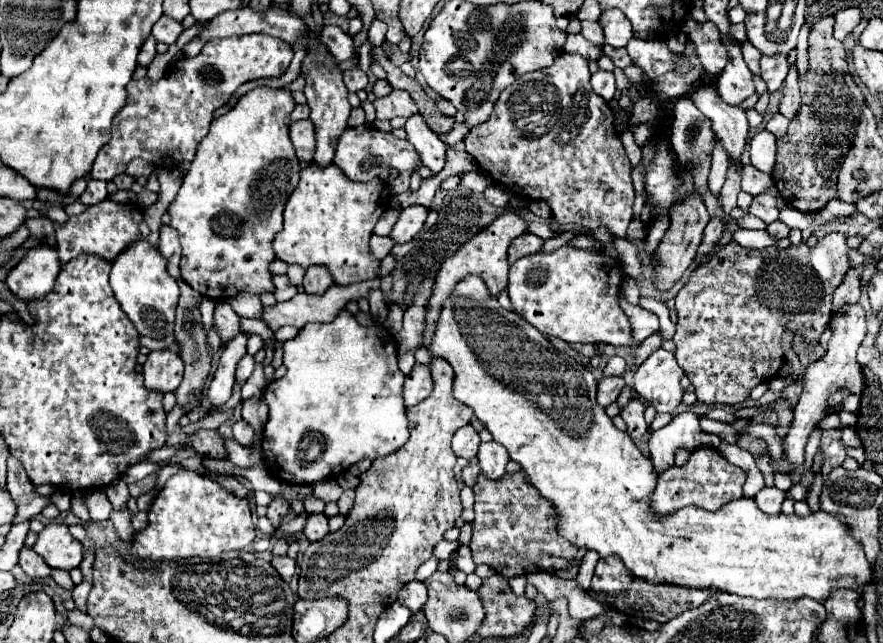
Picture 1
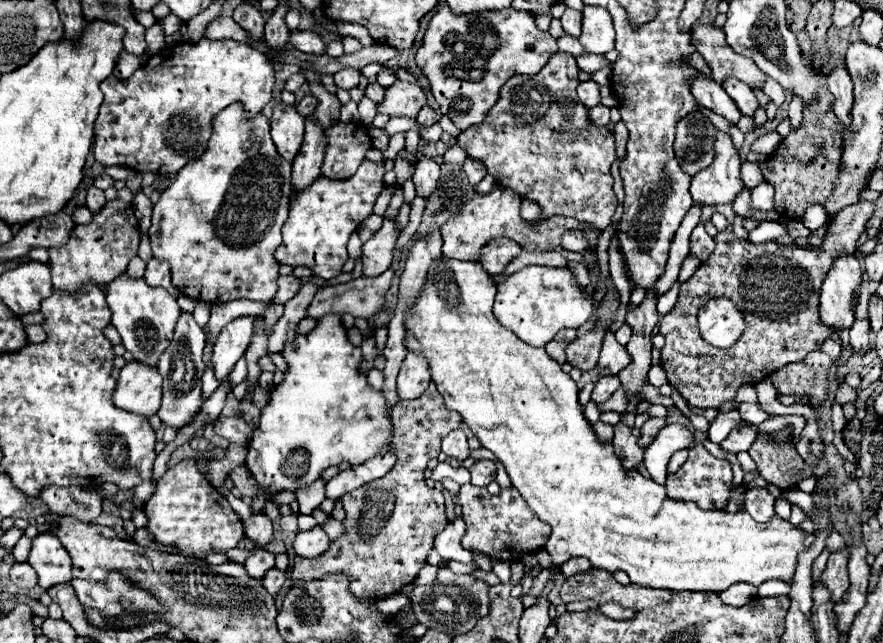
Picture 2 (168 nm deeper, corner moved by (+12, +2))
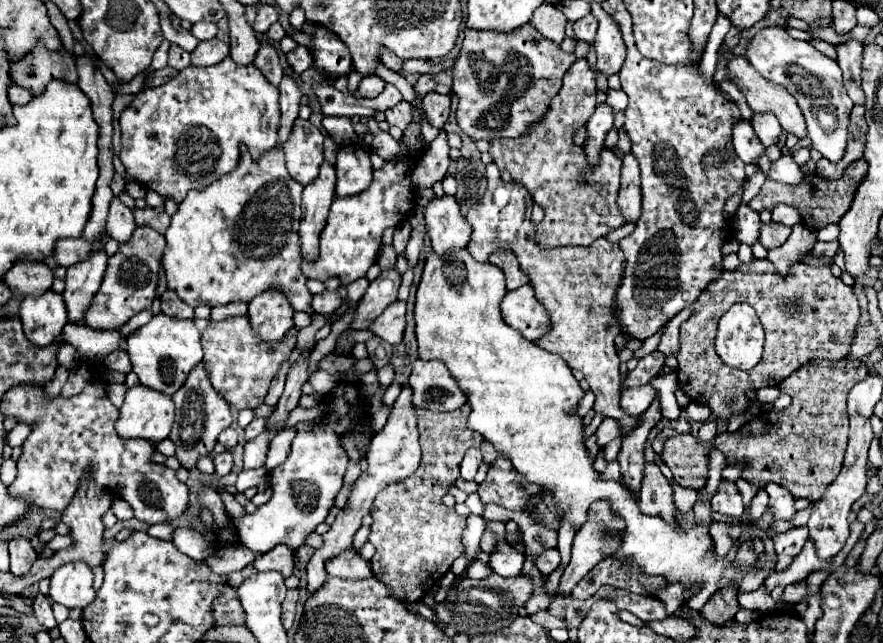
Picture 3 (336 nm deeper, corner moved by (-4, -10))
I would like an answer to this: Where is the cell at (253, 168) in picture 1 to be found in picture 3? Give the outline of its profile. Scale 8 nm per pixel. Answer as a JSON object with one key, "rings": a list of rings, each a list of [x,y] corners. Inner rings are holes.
{"rings":[[[272,148],[272,152],[266,152],[260,158],[260,162],[254,162],[248,152],[244,152],[244,160],[240,160],[240,168],[236,168],[236,172],[222,176],[202,192],[188,192],[164,234],[166,248],[162,264],[168,290],[174,290],[188,306],[196,308],[200,304],[224,306],[236,300],[250,302],[266,288],[282,286],[290,292],[294,310],[308,312],[310,316],[316,314],[310,306],[312,294],[306,288],[306,276],[300,268],[302,256],[298,246],[298,226],[302,190],[304,188],[300,188],[300,184],[296,184],[284,168],[284,152],[280,148]]]}

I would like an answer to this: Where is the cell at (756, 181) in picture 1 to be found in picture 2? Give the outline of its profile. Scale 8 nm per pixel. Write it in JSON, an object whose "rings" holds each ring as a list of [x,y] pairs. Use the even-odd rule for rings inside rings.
{"rings":[[[742,188],[742,192],[736,196],[734,200],[734,212],[742,214],[744,218],[756,218],[756,220],[778,220],[778,212],[774,212],[774,216],[768,216],[764,212],[752,212],[750,210],[750,190]]]}

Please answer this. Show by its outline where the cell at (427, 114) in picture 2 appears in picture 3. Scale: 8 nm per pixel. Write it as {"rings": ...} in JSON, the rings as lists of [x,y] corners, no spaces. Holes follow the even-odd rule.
{"rings":[[[440,132],[440,136],[430,144],[430,148],[424,152],[420,162],[416,164],[412,172],[412,182],[418,190],[432,188],[434,182],[444,180],[446,170],[448,170],[448,142],[446,142],[446,132]]]}

